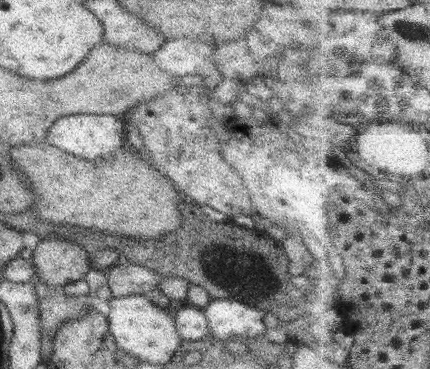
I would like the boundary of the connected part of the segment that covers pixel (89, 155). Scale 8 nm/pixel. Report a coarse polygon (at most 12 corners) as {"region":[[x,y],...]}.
{"region":[[67,114],[47,144],[83,160],[113,154],[123,140],[119,116]]}

